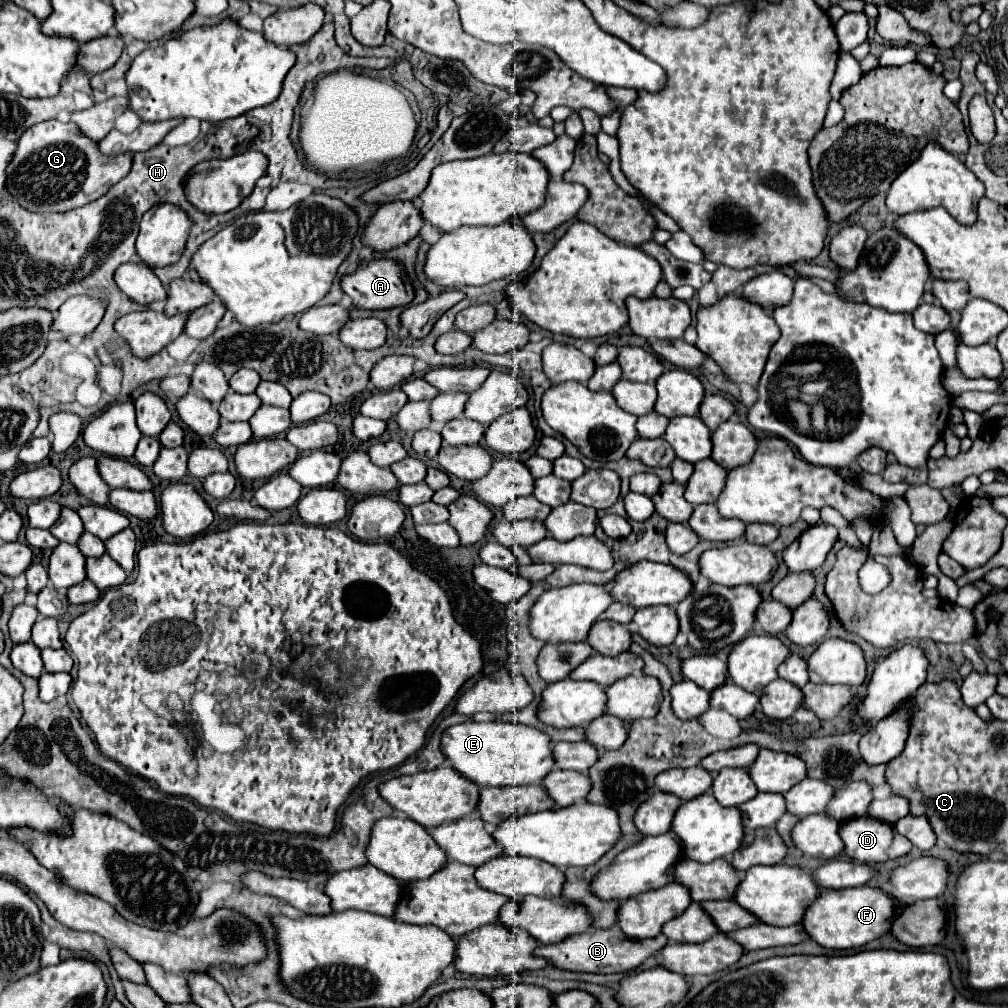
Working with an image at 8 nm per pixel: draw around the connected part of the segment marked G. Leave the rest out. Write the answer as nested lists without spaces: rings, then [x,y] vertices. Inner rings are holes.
[[[45,120],[21,136],[17,152],[7,166],[7,190],[31,212],[67,212],[103,196],[109,186],[125,178],[133,164],[133,152],[105,156],[77,124]]]

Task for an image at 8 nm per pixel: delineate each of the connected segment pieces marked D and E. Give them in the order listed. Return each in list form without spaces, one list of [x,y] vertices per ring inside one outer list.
[[[859,816],[853,820],[847,820],[841,824],[841,840],[845,842],[845,852],[853,860],[863,864],[884,863],[906,855],[913,847],[912,843],[905,837],[897,834],[889,822],[879,822],[871,816]]]
[[[463,722],[449,726],[441,734],[441,750],[453,762],[453,768],[479,786],[525,786],[541,784],[553,770],[551,736],[533,726],[511,722]]]

